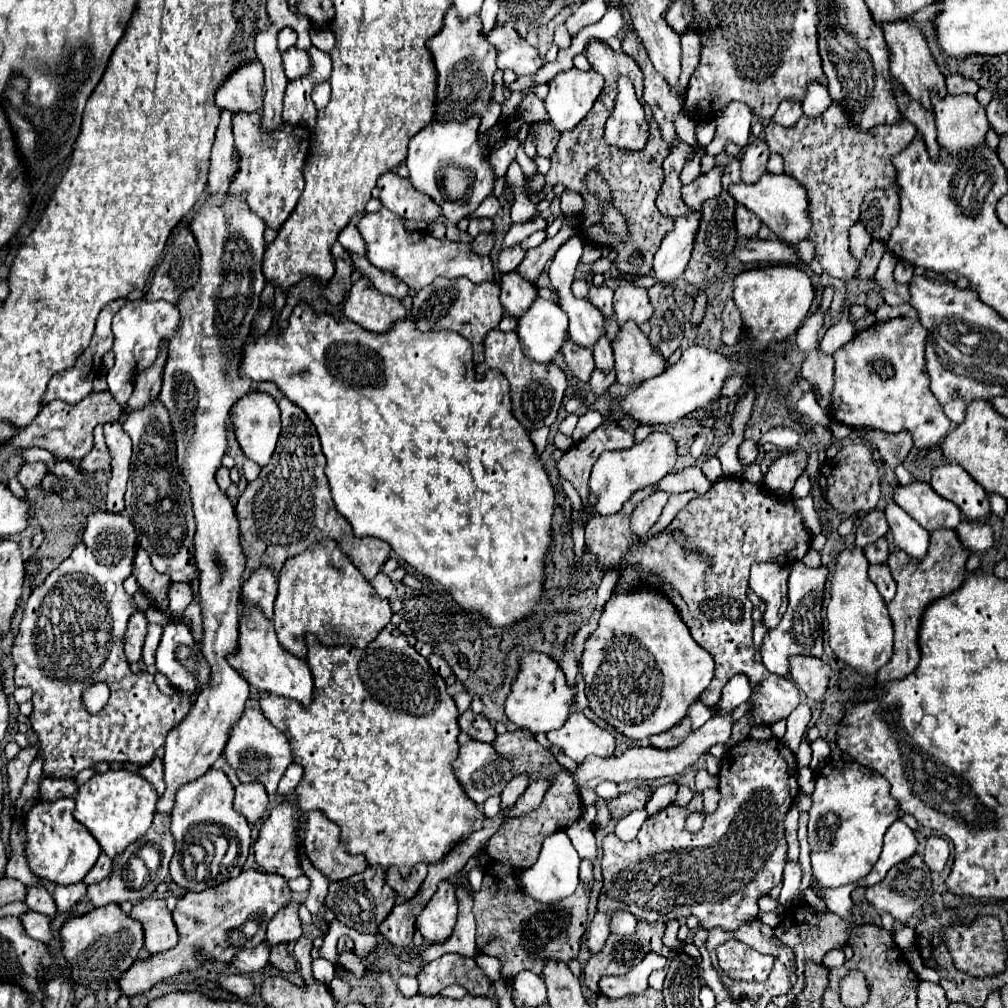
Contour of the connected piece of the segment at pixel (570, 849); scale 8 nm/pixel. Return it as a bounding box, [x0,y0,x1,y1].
[520,830,580,904]

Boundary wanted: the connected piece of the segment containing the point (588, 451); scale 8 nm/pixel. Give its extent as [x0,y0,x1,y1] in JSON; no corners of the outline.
[556,420,634,498]

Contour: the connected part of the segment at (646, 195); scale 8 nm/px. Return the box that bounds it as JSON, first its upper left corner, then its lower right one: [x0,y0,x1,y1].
[546,40,674,276]

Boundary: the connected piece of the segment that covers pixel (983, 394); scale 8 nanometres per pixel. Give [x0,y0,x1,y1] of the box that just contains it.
[926,340,1006,424]

